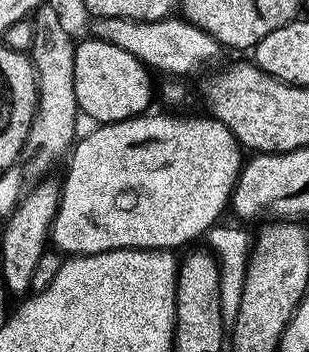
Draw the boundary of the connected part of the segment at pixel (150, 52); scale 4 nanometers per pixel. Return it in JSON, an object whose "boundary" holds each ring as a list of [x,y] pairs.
{"boundary":[[[172,16],[162,18],[161,20],[149,20],[148,22],[125,20],[124,18],[96,18],[94,19],[93,25],[95,25],[95,30],[93,30],[94,37],[109,44],[117,44],[117,48],[125,48],[125,52],[137,56],[137,60],[141,60],[143,65],[152,71],[158,72],[160,70],[161,73],[167,74],[163,76],[191,74],[194,70],[199,70],[202,66],[209,65],[221,53],[219,41],[212,34],[205,32],[201,28],[197,28],[182,16]]]}

